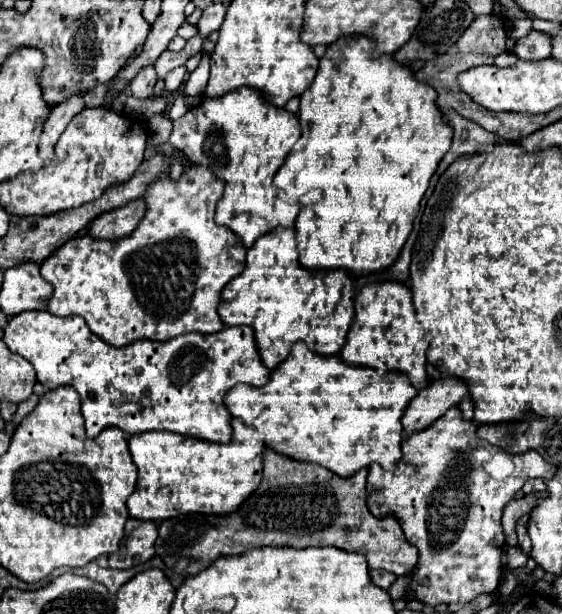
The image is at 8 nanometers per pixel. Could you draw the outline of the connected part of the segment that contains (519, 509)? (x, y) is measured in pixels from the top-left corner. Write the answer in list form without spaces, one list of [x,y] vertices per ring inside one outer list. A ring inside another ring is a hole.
[[[532,493],[532,495],[526,495],[526,497],[518,499],[518,501],[512,499],[508,503],[508,507],[504,509],[504,515],[502,515],[502,527],[504,527],[504,535],[506,535],[506,545],[508,547],[518,547],[518,537],[516,537],[516,531],[514,531],[516,521],[522,515],[530,513],[536,507],[538,499],[542,499],[542,497],[544,497],[544,493]]]

